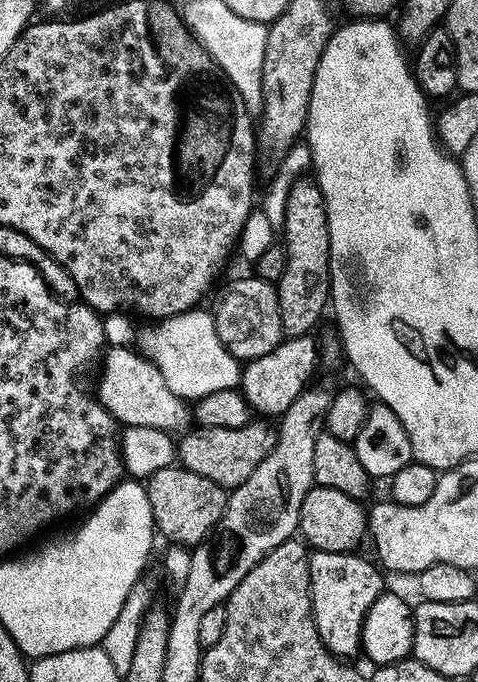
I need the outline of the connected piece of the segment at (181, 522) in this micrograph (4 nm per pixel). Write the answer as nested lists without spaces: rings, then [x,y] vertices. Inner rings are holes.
[[[183,466],[163,468],[152,473],[147,477],[146,487],[155,531],[159,535],[161,532],[168,542],[176,546],[195,546],[203,542],[219,524],[224,508],[228,505],[225,488]]]

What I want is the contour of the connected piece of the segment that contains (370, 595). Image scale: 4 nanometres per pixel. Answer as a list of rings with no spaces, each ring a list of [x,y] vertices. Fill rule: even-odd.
[[[313,551],[308,558],[312,583],[312,620],[329,652],[341,658],[352,658],[348,656],[361,651],[364,619],[382,588],[379,576],[381,573],[372,572],[373,561],[352,555],[356,554],[351,551]]]

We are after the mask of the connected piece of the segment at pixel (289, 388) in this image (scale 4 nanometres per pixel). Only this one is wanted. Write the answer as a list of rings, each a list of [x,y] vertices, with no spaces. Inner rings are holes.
[[[315,335],[294,336],[285,339],[270,354],[262,354],[256,360],[247,361],[242,368],[242,391],[248,407],[257,413],[265,412],[273,418],[279,417],[309,387],[316,363],[321,363],[320,344]]]

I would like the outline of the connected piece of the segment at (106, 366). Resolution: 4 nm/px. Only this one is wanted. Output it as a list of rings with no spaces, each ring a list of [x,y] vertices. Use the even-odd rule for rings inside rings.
[[[111,345],[105,351],[98,390],[96,389],[99,403],[115,417],[117,423],[127,427],[150,426],[173,434],[185,431],[192,422],[189,403],[170,390],[162,372],[152,362],[135,349],[130,349],[125,345]]]

